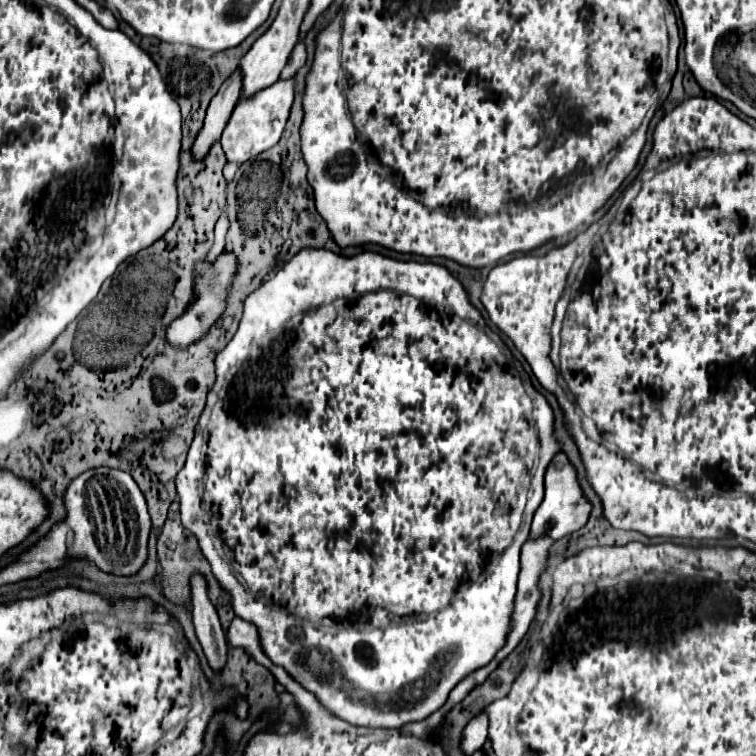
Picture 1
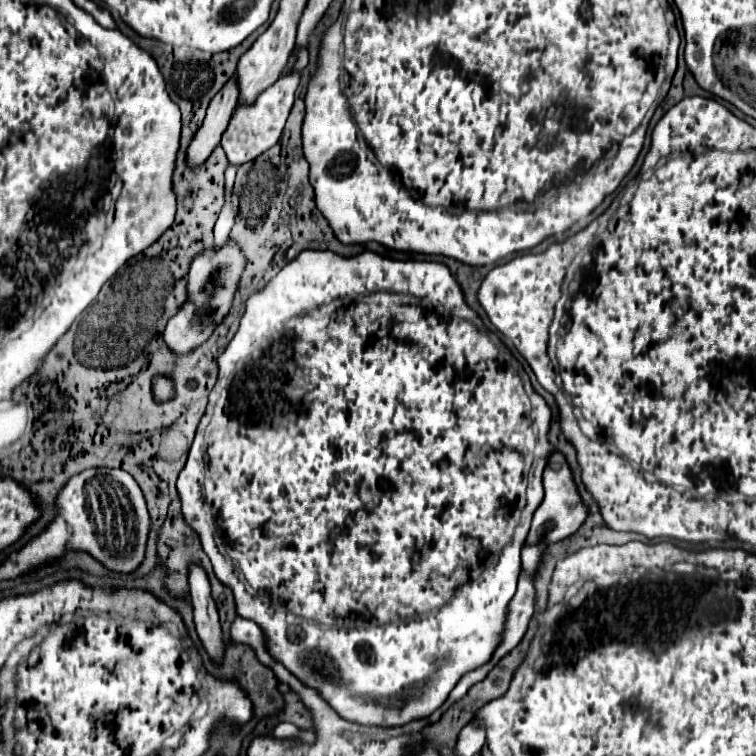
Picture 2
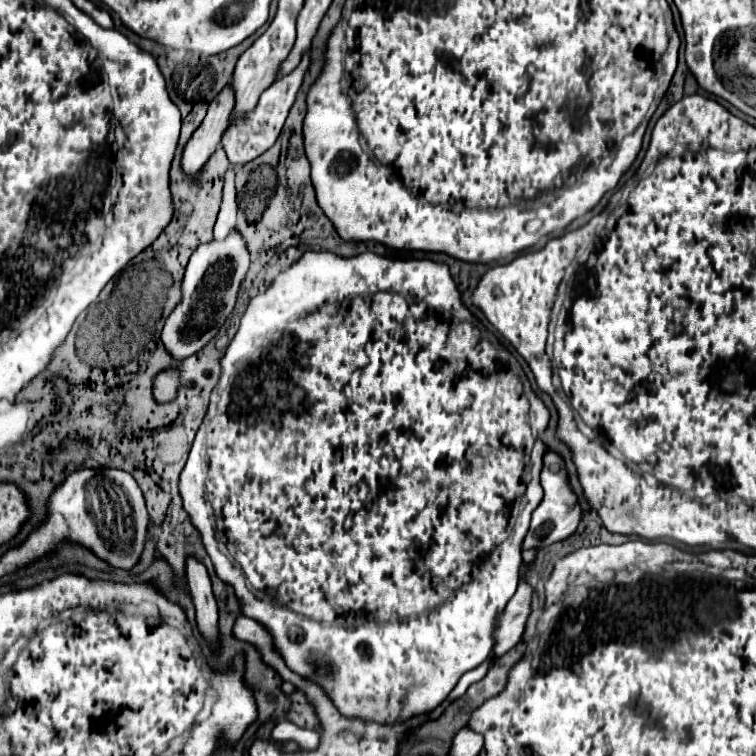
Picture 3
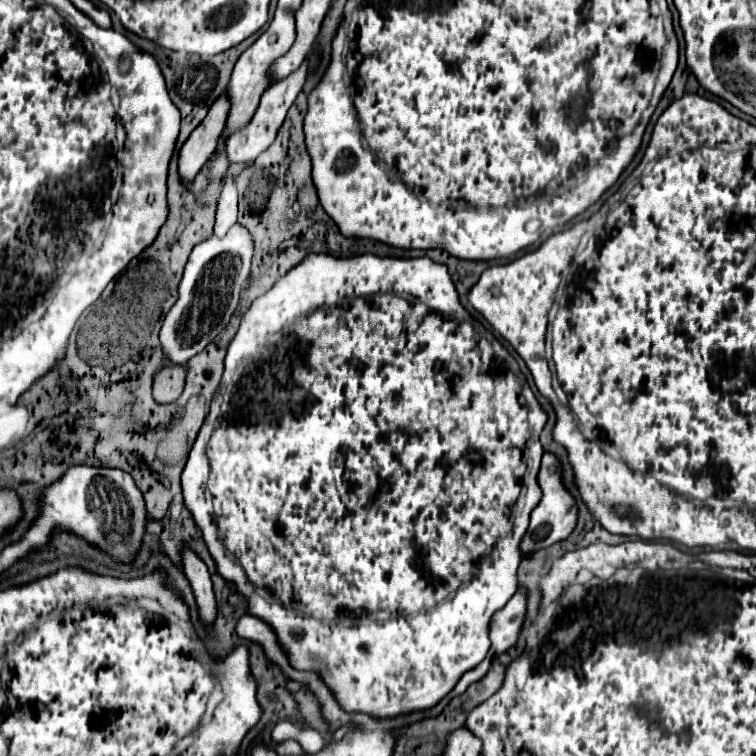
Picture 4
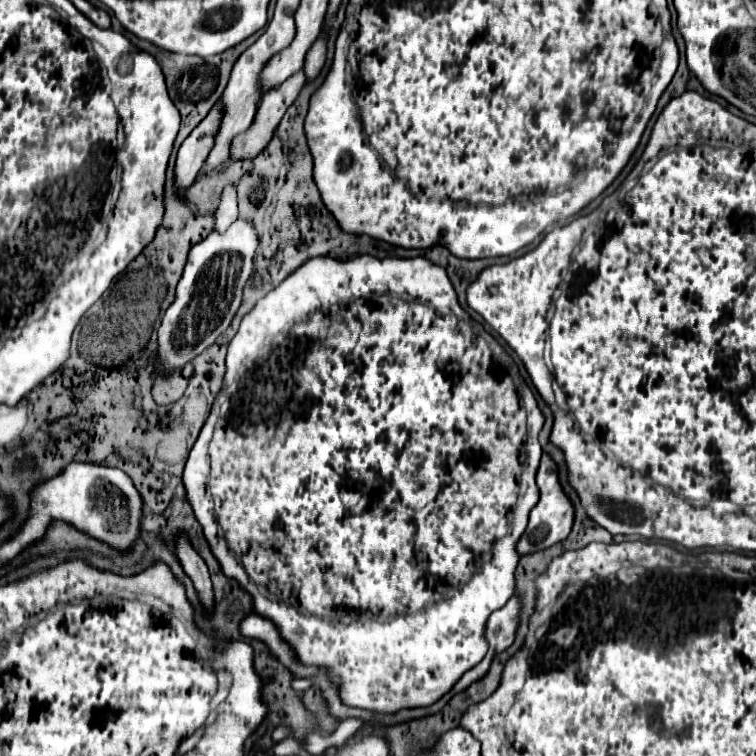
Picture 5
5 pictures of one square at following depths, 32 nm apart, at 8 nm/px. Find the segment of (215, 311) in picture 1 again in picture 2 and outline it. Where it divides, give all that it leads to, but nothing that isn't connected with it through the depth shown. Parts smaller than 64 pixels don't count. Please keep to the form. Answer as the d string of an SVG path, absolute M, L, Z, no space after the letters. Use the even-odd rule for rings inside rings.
M228 240L218 252L210 248L208 252L202 252L200 256L196 256L188 274L188 300L180 308L180 312L172 316L172 320L164 330L164 342L172 350L176 350L176 354L190 352L192 348L208 340L216 324L224 320L224 316L228 314L228 308L232 306L232 296L244 266L246 266L246 260L240 254L240 248L232 240Z

